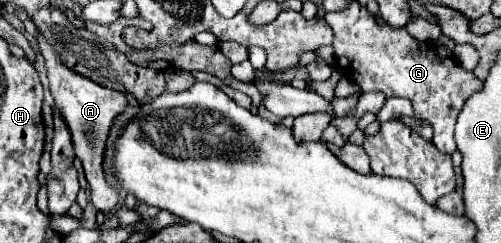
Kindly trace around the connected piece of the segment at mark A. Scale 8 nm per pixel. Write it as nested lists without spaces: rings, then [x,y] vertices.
[[[37,32],[37,46],[39,46],[39,52],[45,58],[45,64],[47,64],[47,76],[49,76],[49,82],[51,82],[51,94],[53,94],[53,100],[55,100],[55,108],[59,110],[59,116],[67,124],[75,156],[83,164],[85,178],[87,178],[89,188],[91,188],[91,204],[99,212],[109,214],[119,204],[119,190],[115,190],[105,180],[105,174],[103,174],[103,154],[105,154],[105,146],[107,146],[107,136],[109,136],[111,124],[113,124],[115,116],[125,110],[127,98],[123,94],[119,94],[117,90],[103,88],[97,82],[93,82],[93,80],[73,72],[71,68],[67,68],[61,62],[59,54],[53,50],[53,46],[41,36],[41,32]]]

